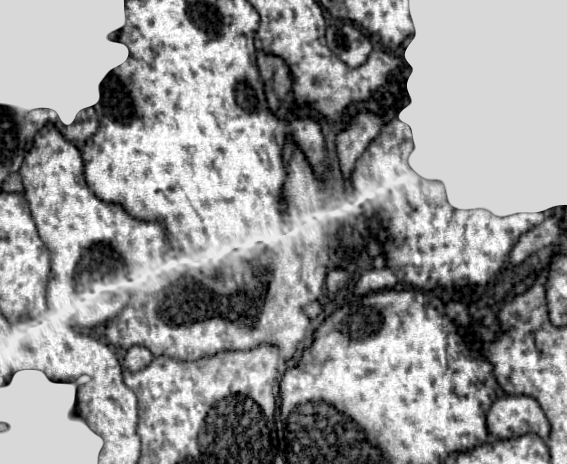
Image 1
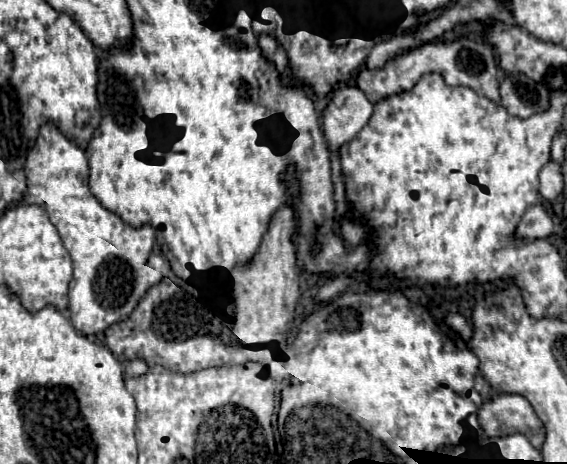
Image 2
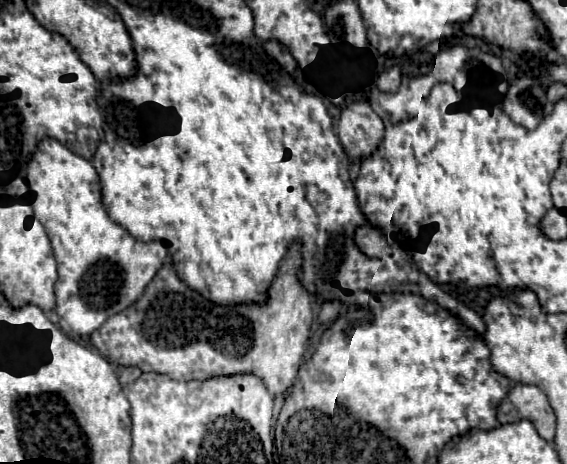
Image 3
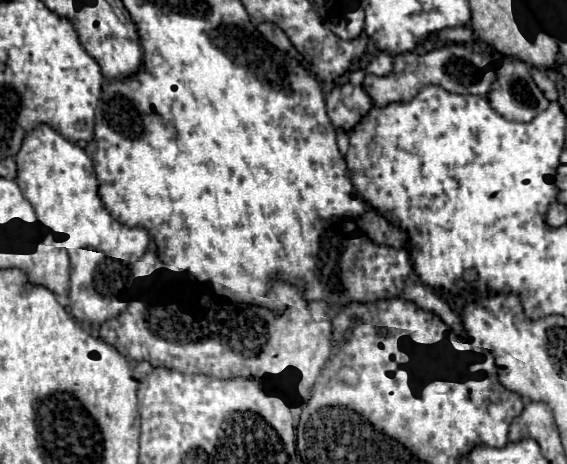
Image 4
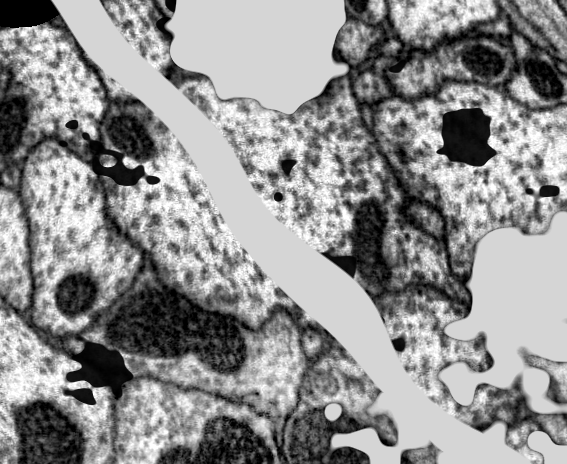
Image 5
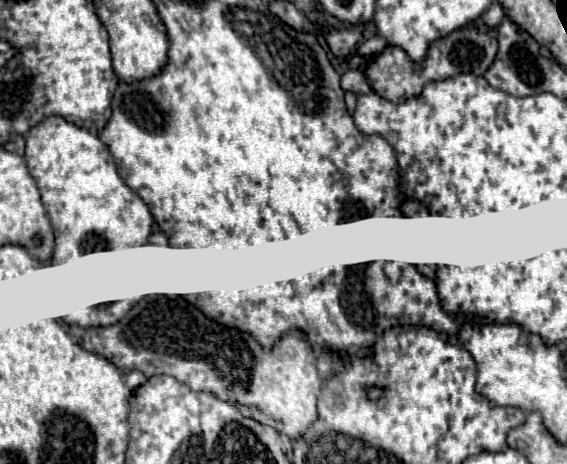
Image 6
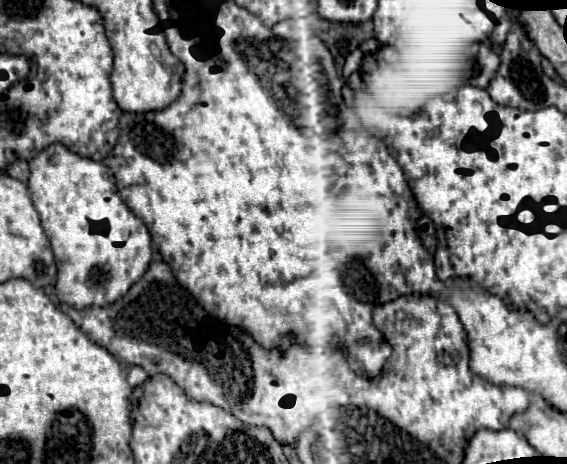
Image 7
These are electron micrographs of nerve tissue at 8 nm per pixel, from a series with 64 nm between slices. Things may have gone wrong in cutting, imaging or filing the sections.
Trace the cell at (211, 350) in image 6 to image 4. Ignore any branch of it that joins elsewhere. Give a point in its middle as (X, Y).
(180, 325)

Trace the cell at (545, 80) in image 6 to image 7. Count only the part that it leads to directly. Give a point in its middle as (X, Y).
(519, 83)

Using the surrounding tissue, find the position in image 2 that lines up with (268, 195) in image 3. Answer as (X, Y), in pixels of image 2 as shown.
(248, 185)

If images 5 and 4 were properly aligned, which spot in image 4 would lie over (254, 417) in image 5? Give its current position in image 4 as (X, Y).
(273, 414)

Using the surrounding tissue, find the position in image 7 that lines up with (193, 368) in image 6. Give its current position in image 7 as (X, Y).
(193, 366)

